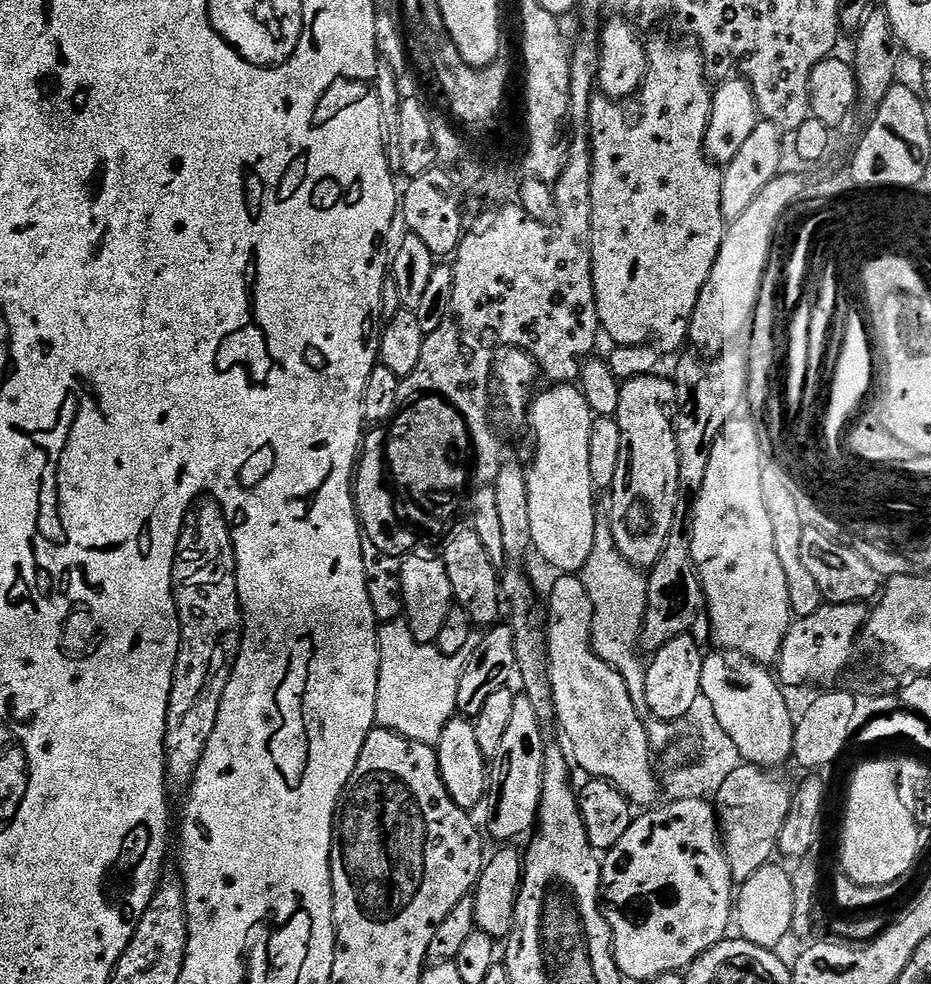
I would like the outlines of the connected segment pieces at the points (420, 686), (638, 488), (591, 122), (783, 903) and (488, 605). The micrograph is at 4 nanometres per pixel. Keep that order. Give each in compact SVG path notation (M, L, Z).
M401 618L379 625L380 673L378 674L378 698L376 722L399 736L414 742L437 745L442 730L457 715L458 686L464 667L470 662L472 652L478 650L481 633L474 630L466 646L458 654L447 656L437 650L435 644L420 644L414 638L408 621Z
M659 374L625 379L615 419L622 430L622 454L610 489L610 527L616 549L635 568L650 570L660 561L678 510L678 442L674 423L676 385Z
M648 40L646 47L648 50L648 73L644 76L644 85L641 86L638 93L638 101L636 112L631 112L630 109L624 108L623 103L615 100L609 100L603 94L593 95L588 101L588 119L586 121L587 131L590 133L590 147L592 150L592 281L594 282L594 294L596 295L596 309L598 310L598 318L600 326L605 337L609 336L616 346L625 345L647 345L652 339L651 336L657 336L660 340L668 340L668 344L672 348L680 348L686 344L688 340L688 327L690 326L690 318L694 314L694 306L698 306L698 298L702 294L702 286L706 286L706 278L710 278L710 270L714 270L714 262L718 258L718 250L724 241L726 231L726 221L722 212L722 182L724 181L724 173L717 165L713 164L708 156L704 153L704 139L706 138L706 126L710 122L710 114L712 113L712 94L713 89L708 88L710 83L709 77L706 75L706 65L704 57L699 47L688 44L675 44L672 40Z
M776 862L763 864L754 874L750 874L748 880L739 885L738 895L734 900L734 924L738 929L739 935L743 939L749 940L754 946L775 949L776 944L783 942L792 932L792 919L794 918L794 886L789 869L779 868Z
M467 523L460 524L448 532L444 540L442 559L446 574L450 574L450 586L455 603L472 619L473 625L492 626L502 612L502 593L497 565L490 562L490 554L482 547L478 534Z

